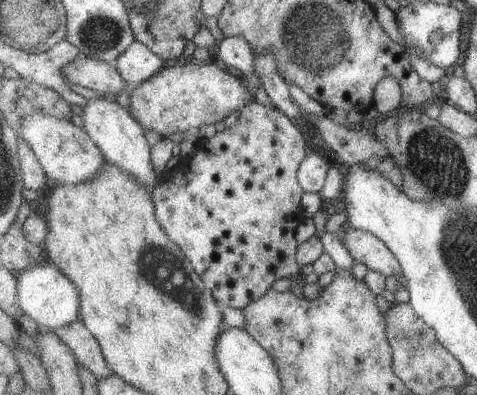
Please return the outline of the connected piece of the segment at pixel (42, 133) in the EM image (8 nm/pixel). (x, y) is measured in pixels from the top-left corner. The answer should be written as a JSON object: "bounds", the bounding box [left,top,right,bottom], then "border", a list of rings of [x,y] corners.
{"bounds":[19,113,107,185],"border":[[[37,113],[22,118],[19,136],[29,142],[53,184],[79,185],[92,182],[107,162],[102,149],[91,139],[85,128],[79,128],[71,120]]]}

